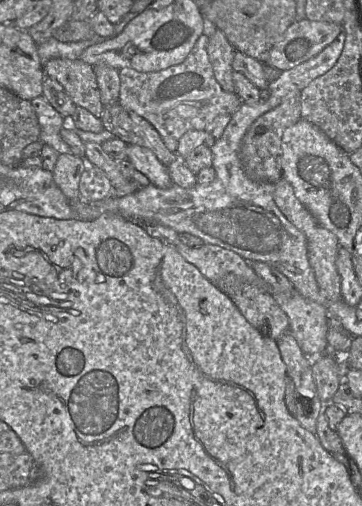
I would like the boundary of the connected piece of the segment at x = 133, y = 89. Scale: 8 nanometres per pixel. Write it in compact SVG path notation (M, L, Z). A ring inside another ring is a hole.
M208 30L202 34L185 60L166 69L140 72L122 68L118 102L147 120L159 133L168 150L177 152L180 138L190 130L205 130L219 115L233 115L243 101L236 93L224 91L217 82L208 56Z

